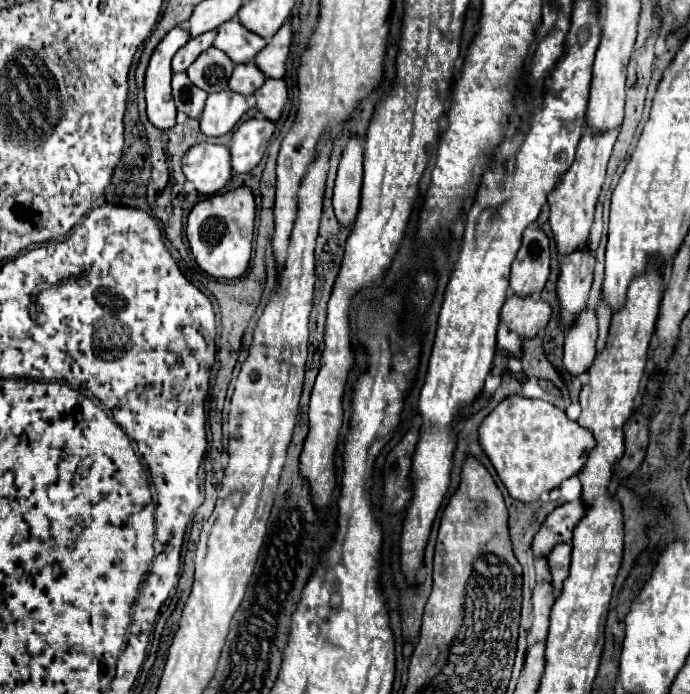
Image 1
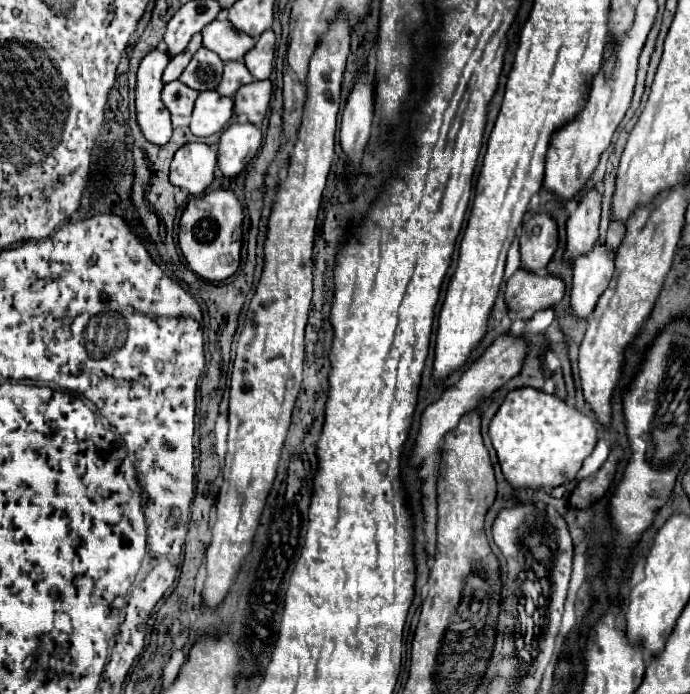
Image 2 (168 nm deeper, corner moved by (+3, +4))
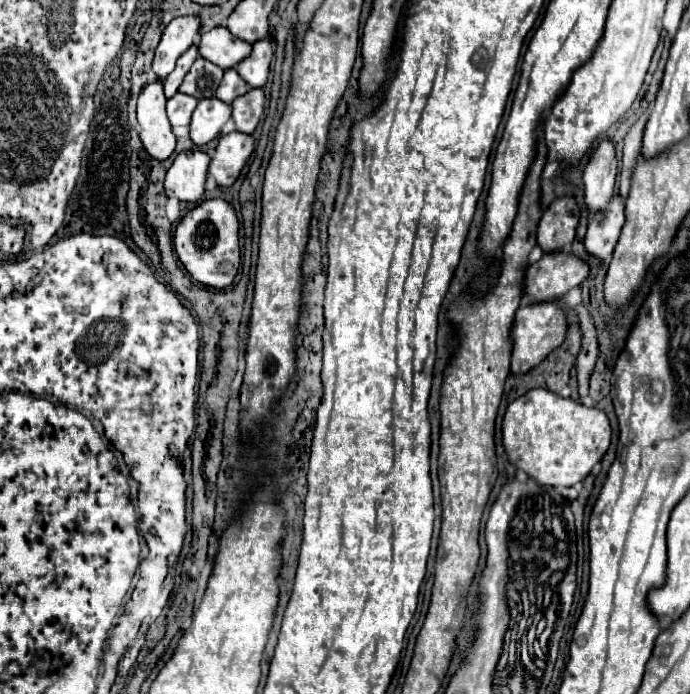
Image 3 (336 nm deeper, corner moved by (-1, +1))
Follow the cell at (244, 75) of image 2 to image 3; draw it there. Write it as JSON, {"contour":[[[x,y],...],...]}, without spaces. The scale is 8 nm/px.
{"contour":[[[226,69],[224,71],[224,79],[220,83],[220,87],[216,89],[216,97],[224,103],[232,103],[236,97],[244,95],[250,87],[244,83],[244,79],[236,73],[236,69]]]}

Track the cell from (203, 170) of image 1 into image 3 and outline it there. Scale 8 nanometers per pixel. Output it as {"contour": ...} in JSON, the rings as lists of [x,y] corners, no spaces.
{"contour":[[[200,149],[180,153],[166,173],[166,181],[164,181],[166,195],[188,203],[200,201],[204,195],[208,165],[210,165],[210,157]]]}

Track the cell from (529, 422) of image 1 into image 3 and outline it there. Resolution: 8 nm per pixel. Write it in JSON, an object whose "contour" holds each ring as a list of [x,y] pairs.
{"contour":[[[532,389],[512,401],[506,409],[504,447],[514,467],[542,485],[572,487],[586,479],[592,467],[610,447],[610,423],[604,411],[584,407],[574,399],[564,399],[548,389]]]}

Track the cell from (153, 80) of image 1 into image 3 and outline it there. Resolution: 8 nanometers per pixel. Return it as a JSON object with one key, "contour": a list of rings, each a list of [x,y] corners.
{"contour":[[[162,81],[148,83],[138,97],[138,125],[140,139],[150,157],[164,161],[176,147],[170,121],[166,117],[166,97]]]}

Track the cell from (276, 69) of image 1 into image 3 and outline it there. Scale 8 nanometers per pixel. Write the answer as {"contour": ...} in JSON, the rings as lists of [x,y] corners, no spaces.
{"contour":[[[262,39],[252,45],[252,53],[236,65],[238,75],[250,85],[250,87],[264,87],[272,63],[272,45],[268,39]]]}

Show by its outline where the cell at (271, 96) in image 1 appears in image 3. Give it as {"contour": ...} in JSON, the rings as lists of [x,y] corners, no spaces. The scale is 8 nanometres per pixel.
{"contour":[[[250,89],[246,95],[232,101],[232,119],[236,123],[236,131],[252,133],[264,113],[264,91]]]}

